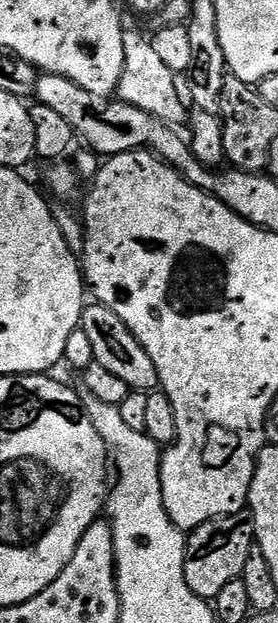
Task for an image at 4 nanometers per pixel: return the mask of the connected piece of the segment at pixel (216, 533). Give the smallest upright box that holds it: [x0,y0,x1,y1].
[185,512,253,598]

